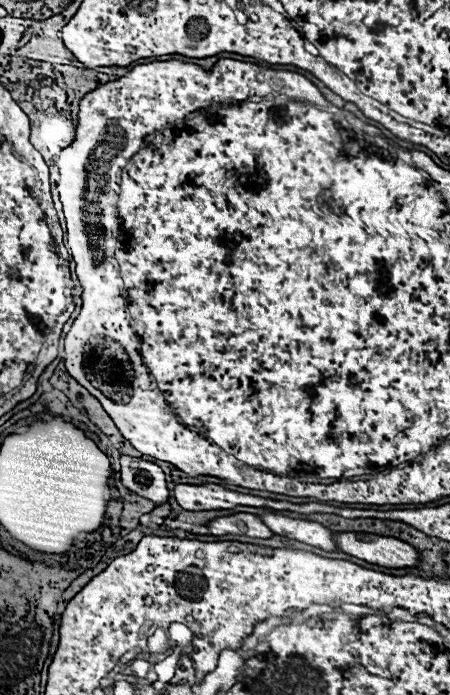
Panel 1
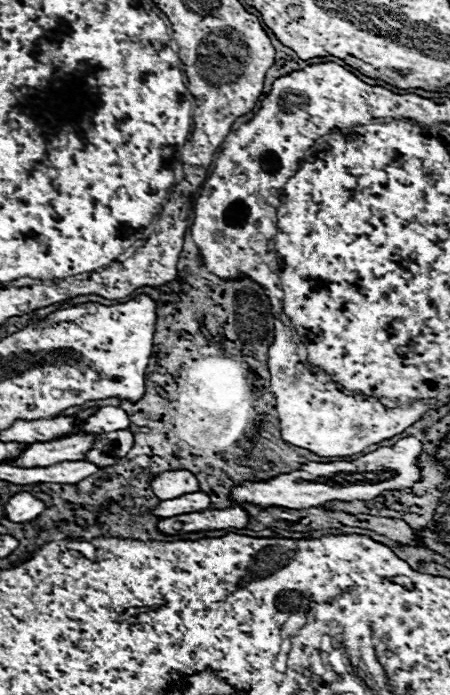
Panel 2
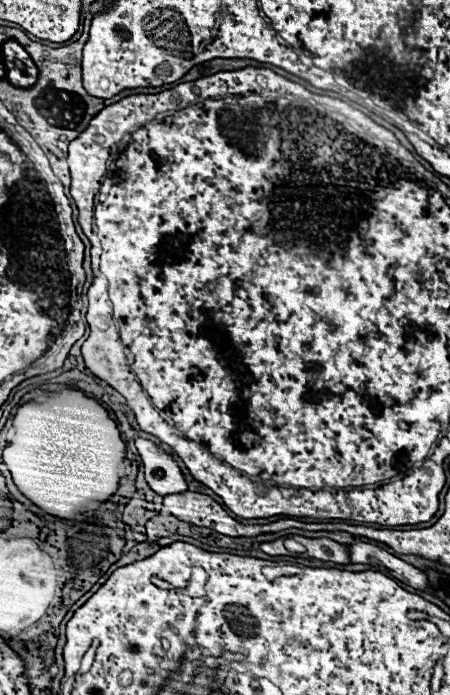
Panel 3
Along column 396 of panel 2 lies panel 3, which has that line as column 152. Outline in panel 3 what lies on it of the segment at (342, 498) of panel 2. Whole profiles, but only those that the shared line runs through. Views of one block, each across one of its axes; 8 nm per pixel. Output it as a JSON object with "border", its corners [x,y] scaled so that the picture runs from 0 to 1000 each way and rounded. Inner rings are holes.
{"border":[[[307,630],[302,645],[320,665],[324,694],[333,696],[333,702],[347,711],[373,714],[373,711],[418,705],[418,696],[391,668],[391,662],[356,639],[324,633],[324,630]]]}

